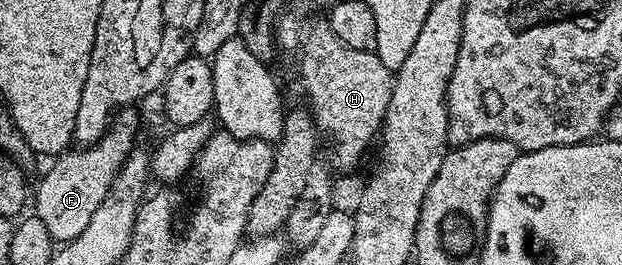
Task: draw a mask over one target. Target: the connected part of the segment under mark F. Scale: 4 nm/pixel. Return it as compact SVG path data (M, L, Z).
M133 107L118 109L109 122L108 129L94 145L73 147L60 154L54 160L57 162L42 175L37 189L35 185L35 215L43 219L54 242L75 240L79 235L83 235L87 223L91 223L91 215L95 215L99 203L103 203L103 199L111 191L123 163L138 144L137 124L140 123L141 117L137 111Z

